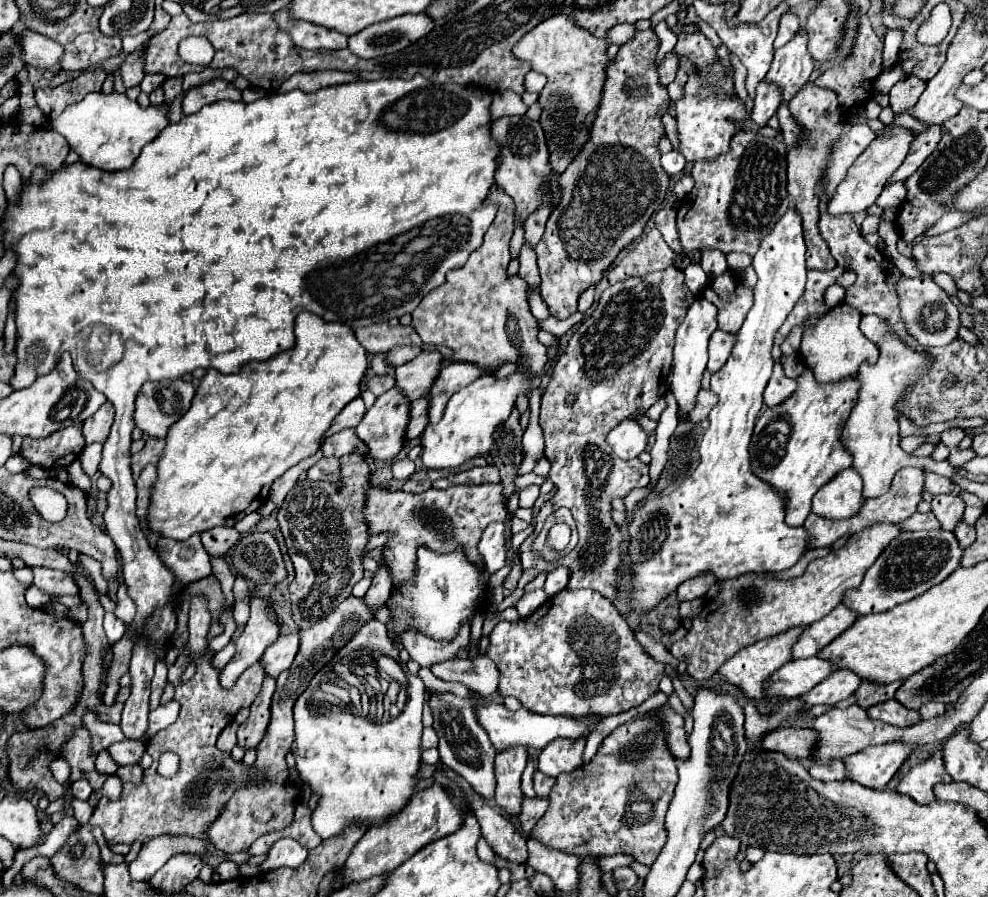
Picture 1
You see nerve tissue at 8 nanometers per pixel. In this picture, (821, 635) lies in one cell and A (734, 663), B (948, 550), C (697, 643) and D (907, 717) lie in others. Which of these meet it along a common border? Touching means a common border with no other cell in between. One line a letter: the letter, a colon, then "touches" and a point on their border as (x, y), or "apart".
A: touches (796, 641)
B: touches (850, 608)
C: touches (824, 615)
D: apart

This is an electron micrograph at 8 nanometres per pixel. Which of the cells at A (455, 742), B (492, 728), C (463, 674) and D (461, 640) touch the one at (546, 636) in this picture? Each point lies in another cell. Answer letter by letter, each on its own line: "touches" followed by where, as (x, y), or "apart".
A: apart
B: touches (546, 713)
C: touches (497, 667)
D: apart

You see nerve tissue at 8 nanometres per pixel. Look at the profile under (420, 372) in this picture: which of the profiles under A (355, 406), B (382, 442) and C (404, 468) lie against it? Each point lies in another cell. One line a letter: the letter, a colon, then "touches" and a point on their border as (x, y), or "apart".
A: apart
B: touches (403, 392)
C: apart

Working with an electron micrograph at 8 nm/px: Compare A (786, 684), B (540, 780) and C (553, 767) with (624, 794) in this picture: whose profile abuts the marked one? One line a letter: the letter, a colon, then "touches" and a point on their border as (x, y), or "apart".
A: apart
B: touches (552, 787)
C: touches (570, 771)

